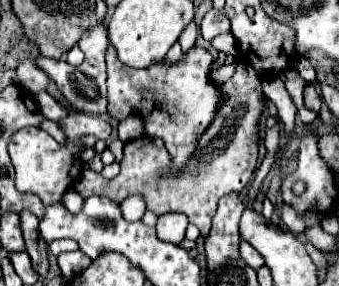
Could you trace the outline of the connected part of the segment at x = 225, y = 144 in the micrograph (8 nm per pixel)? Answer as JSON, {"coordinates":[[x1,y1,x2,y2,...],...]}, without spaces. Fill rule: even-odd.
{"coordinates":[[238,59,234,75,222,83,220,89,220,107,214,113,212,123,200,135,198,147,184,165,184,169,176,175,170,175,172,157,166,151,162,139,158,137,138,137,124,145,124,159,120,163,120,173,114,179,104,179,96,171,82,171,76,179,76,191,86,199,90,195,104,195,118,203,122,203,132,193,142,193,146,197,146,205,156,215,164,213,184,213,190,223,194,223,202,237,210,233,212,217,216,213,216,205,220,197,228,193,240,193,254,169,258,157,258,123,266,107,266,97,262,93,262,77,244,61]]}

